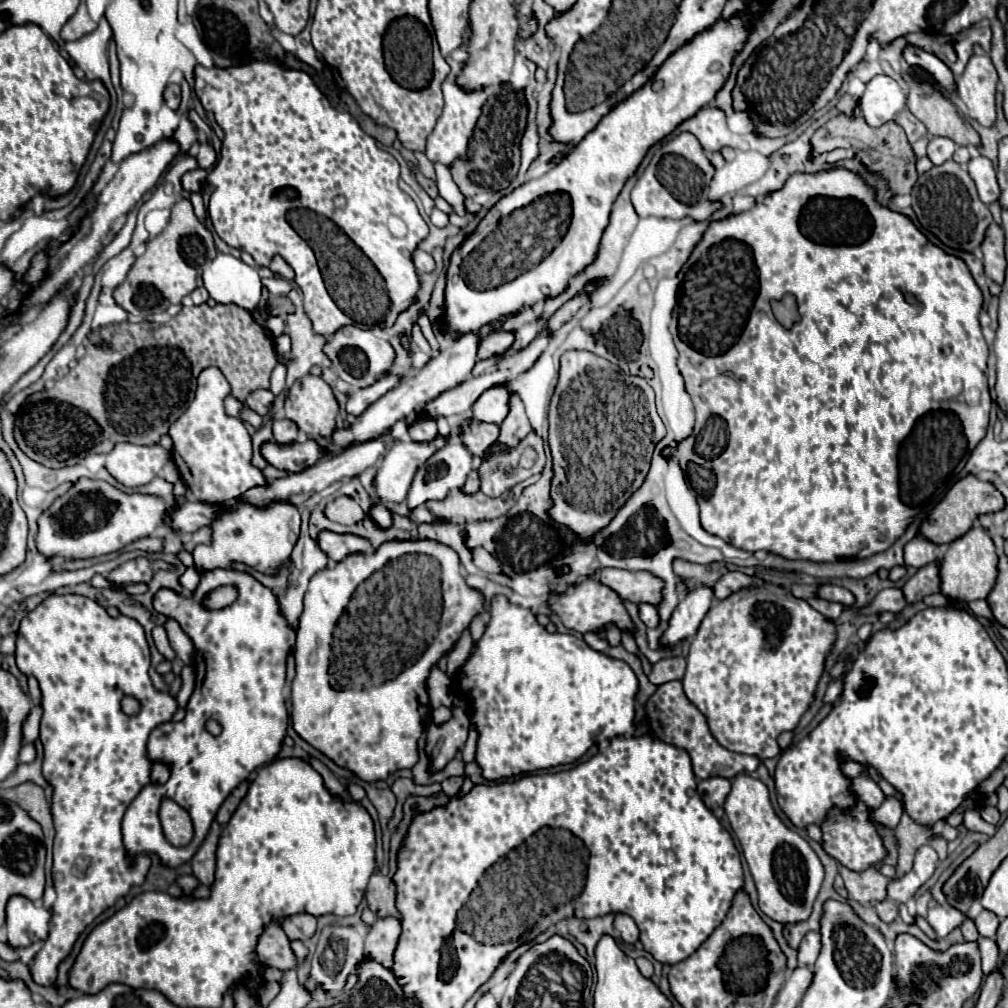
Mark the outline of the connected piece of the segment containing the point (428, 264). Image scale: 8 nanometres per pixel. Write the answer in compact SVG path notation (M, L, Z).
M417 249L413 253L413 263L415 263L415 267L417 267L419 273L431 273L431 271L435 271L435 259L429 253L421 251L421 249Z

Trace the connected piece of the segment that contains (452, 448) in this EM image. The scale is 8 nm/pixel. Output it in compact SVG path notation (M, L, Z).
M461 443L445 445L417 469L407 495L407 509L413 511L427 501L443 501L451 489L459 489L465 483L471 469L473 457Z

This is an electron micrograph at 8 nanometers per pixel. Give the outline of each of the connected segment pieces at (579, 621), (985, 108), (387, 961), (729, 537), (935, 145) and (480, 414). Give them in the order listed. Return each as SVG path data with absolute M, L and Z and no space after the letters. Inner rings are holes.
M583 579L581 583L571 587L565 595L553 597L551 601L553 601L551 609L559 615L559 619L563 621L563 625L567 629L575 629L579 633L587 633L587 631L599 631L607 623L615 623L623 631L631 629L631 619L629 619L629 615L627 615L627 611L623 607L619 595L615 591L611 591L609 587L601 585L595 579Z
M973 55L955 83L961 101L969 109L969 117L979 121L983 127L995 125L995 93L999 75L989 55Z
M383 917L383 919L377 919L377 921L369 927L367 937L365 937L365 957L367 957L367 959L373 959L373 961L379 961L379 965L383 965L385 969L389 969L389 971L393 973L393 969L391 969L391 961L393 961L393 953L395 953L395 945L399 943L399 937L401 937L401 921L399 921L399 919L395 919L395 917Z
M831 169L815 175L795 173L787 179L783 189L767 195L763 203L757 203L753 209L717 223L713 221L691 253L691 259L683 265L679 279L681 343L677 343L677 367L695 405L695 429L691 437L675 447L665 447L663 457L675 457L685 477L689 477L689 485L697 493L701 527L733 547L749 553L763 549L785 559L805 559L813 563L863 559L881 553L903 535L907 525L925 505L937 501L937 495L943 493L943 481L945 491L951 487L953 477L957 477L965 467L971 449L975 449L975 445L985 437L991 395L987 387L987 345L977 319L983 303L981 289L961 259L931 245L905 215L881 207L875 201L875 191L855 173L847 169ZM783 293L793 293L797 297L797 309L801 315L799 325L791 331L777 323L769 305L773 297L783 297ZM695 465L705 471L695 471Z
M933 137L927 147L927 157L933 161L933 165L943 165L945 161L949 161L953 157L955 149L957 149L957 145L951 139Z
M507 385L485 391L473 405L473 419L487 421L487 423L501 423L509 411L509 407L507 407L509 393L511 391Z

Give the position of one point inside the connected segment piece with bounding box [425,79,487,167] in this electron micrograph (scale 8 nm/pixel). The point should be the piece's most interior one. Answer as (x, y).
(448, 142)

